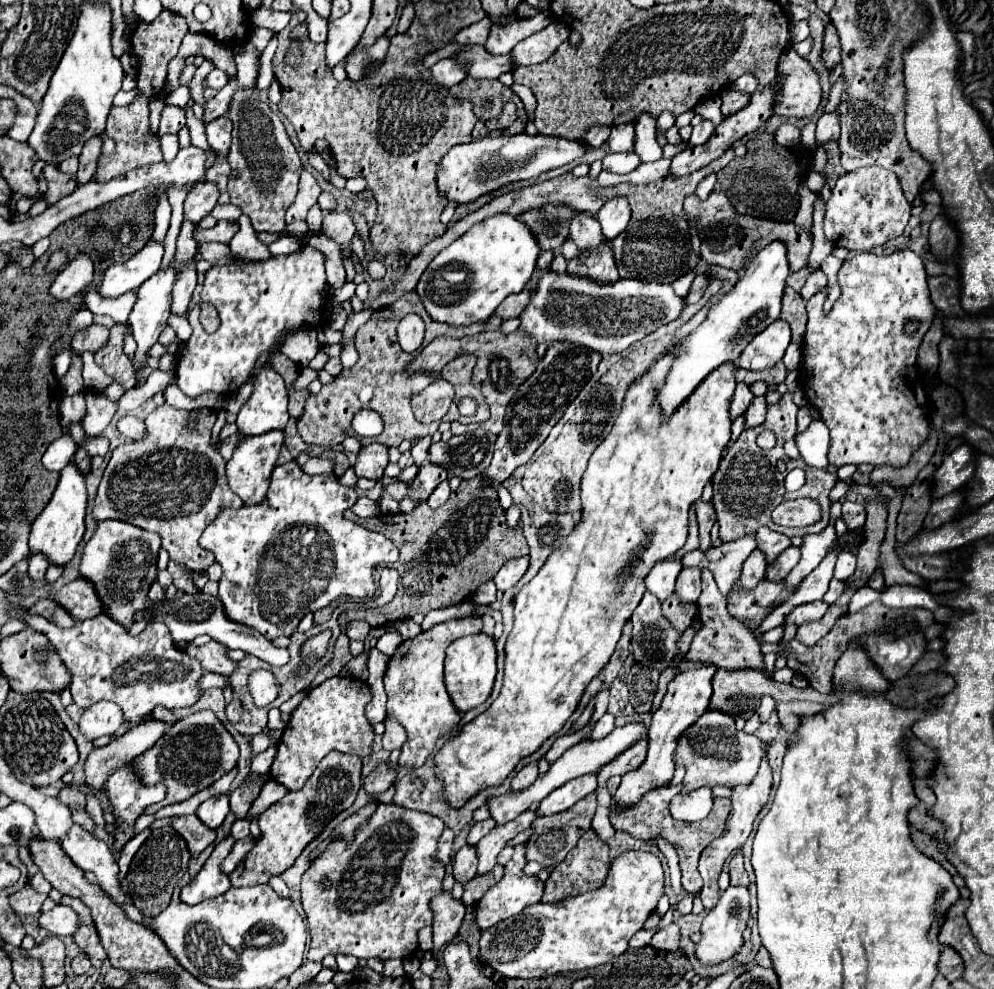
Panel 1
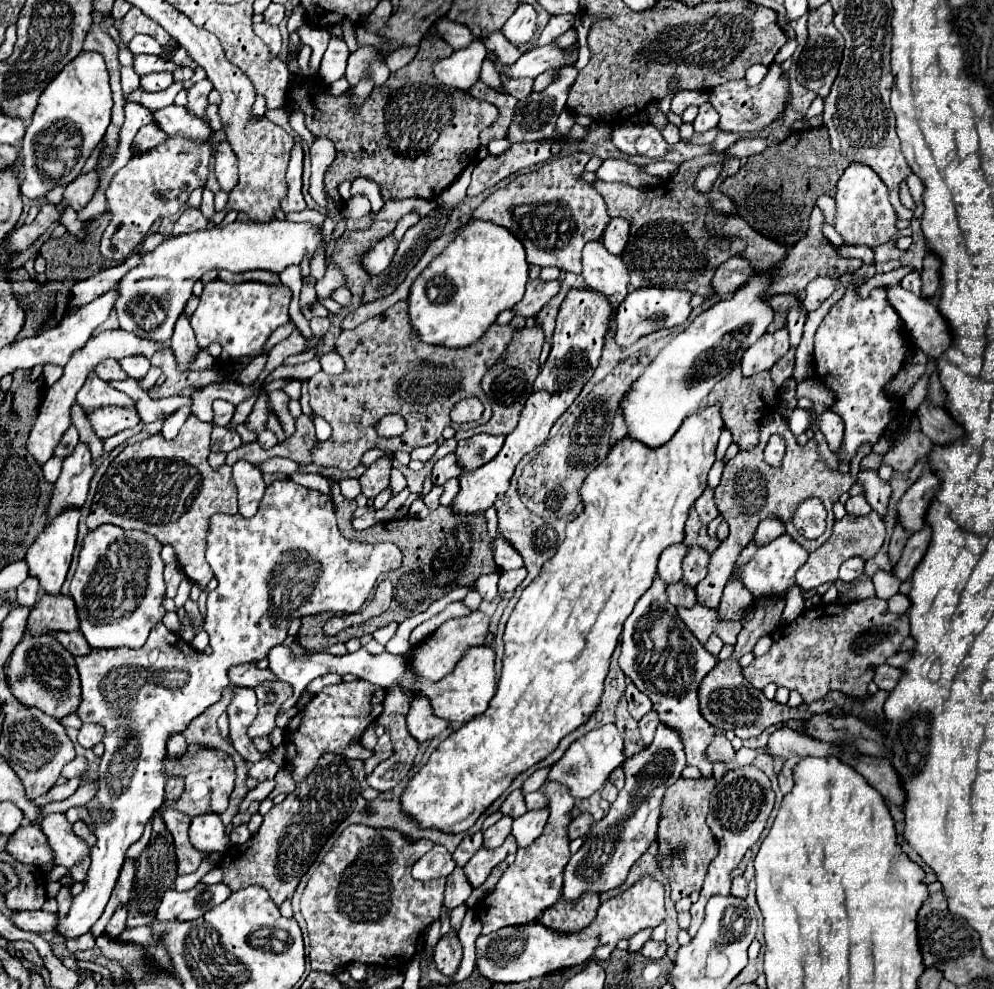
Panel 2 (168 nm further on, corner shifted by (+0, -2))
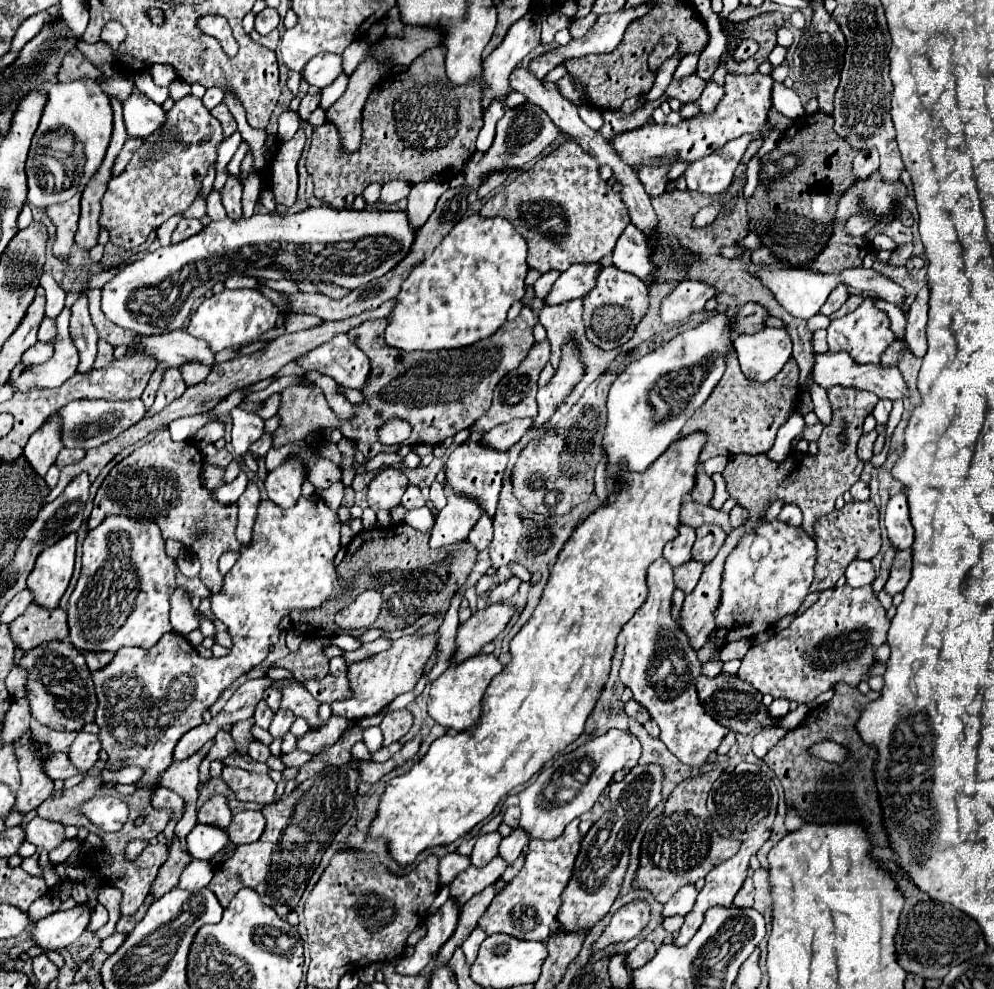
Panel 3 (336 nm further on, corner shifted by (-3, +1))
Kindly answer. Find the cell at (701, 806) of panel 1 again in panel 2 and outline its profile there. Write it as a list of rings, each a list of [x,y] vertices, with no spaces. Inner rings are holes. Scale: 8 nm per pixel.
[[[655,576],[653,586],[639,598],[635,610],[625,620],[621,632],[619,666],[623,674],[651,698],[659,720],[679,732],[687,766],[697,766],[707,778],[713,770],[713,764],[707,758],[707,746],[715,738],[715,728],[699,712],[697,688],[701,680],[715,668],[717,658],[703,650],[691,630],[687,630],[683,620],[677,616],[675,606],[667,600],[665,588],[667,582]]]

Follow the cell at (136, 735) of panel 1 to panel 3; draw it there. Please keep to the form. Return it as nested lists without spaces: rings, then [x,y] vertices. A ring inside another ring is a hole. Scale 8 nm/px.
[[[54,753],[48,763],[46,763],[46,775],[50,779],[68,779],[69,777],[78,774],[78,770],[70,763],[66,753]]]

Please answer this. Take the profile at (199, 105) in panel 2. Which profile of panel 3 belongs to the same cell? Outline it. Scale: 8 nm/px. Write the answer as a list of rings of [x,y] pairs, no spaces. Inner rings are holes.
[[[186,95],[184,99],[176,101],[176,105],[166,115],[166,125],[152,135],[146,137],[146,145],[142,145],[122,175],[114,177],[108,183],[108,191],[102,197],[102,215],[100,225],[110,231],[110,241],[122,249],[136,249],[140,247],[152,229],[160,227],[164,221],[168,221],[176,213],[184,213],[196,199],[196,195],[202,189],[202,179],[206,177],[208,169],[218,159],[218,147],[224,141],[222,125],[220,121],[204,107],[202,99],[194,95]]]

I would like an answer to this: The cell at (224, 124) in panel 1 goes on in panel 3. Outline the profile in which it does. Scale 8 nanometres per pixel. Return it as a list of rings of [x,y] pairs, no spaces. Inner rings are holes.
[[[228,175],[228,181],[226,181],[224,189],[222,189],[222,203],[226,207],[228,217],[232,217],[232,219],[242,217],[240,199],[242,199],[242,183],[240,183],[240,179],[236,175]]]

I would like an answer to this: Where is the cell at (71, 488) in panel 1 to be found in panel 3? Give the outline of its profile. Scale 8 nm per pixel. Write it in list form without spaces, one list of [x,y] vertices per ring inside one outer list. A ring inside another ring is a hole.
[[[70,533],[38,555],[36,565],[28,575],[28,587],[32,589],[38,605],[56,607],[60,603],[74,571],[74,551],[76,533]]]

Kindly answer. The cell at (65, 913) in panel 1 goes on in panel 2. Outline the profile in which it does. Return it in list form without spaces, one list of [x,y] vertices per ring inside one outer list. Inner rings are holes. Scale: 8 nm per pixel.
[[[35,910],[35,912],[15,912],[11,922],[19,928],[19,930],[27,930],[27,932],[51,932],[55,928],[57,922],[57,914],[51,912],[43,912],[43,910]]]

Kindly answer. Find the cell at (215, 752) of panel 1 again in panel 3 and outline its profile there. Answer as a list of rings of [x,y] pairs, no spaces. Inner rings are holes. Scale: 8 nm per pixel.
[[[214,793],[200,809],[198,809],[198,823],[208,823],[208,825],[216,825],[216,827],[222,827],[226,829],[228,823],[230,823],[230,807],[228,807],[228,801],[224,795],[220,793]]]

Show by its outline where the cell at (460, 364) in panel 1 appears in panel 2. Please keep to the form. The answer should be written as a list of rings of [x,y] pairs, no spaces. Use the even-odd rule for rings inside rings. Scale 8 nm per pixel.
[[[407,300],[397,302],[377,318],[371,318],[353,330],[341,332],[337,336],[335,350],[345,356],[345,372],[339,376],[319,372],[309,382],[309,406],[313,414],[325,418],[333,428],[331,440],[315,446],[313,464],[351,470],[361,462],[361,456],[367,450],[381,448],[391,452],[411,452],[413,448],[437,442],[447,426],[453,426],[455,430],[469,430],[485,424],[491,418],[491,404],[481,388],[481,380],[507,350],[515,332],[517,328],[513,326],[495,324],[475,346],[463,350],[427,346],[417,342],[417,338],[411,334]],[[469,396],[483,402],[483,416],[477,422],[453,424],[449,420],[451,408]],[[391,412],[405,418],[407,432],[399,438],[383,440],[375,432],[375,422]]]

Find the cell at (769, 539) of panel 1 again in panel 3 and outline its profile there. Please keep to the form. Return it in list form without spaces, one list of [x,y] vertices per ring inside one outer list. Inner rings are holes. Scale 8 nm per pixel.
[[[762,519],[756,529],[746,533],[724,565],[722,599],[716,611],[716,629],[712,631],[718,649],[740,637],[750,637],[750,625],[772,627],[780,617],[798,611],[814,579],[814,561],[816,543],[802,527],[790,527],[778,519],[772,523]]]

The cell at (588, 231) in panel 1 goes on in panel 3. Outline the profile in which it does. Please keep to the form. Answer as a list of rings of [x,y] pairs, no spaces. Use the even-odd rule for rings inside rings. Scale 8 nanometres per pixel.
[[[604,265],[598,273],[594,289],[590,289],[584,297],[584,323],[586,323],[586,335],[592,343],[596,343],[602,349],[614,349],[624,345],[640,317],[648,309],[648,287],[638,279],[636,275],[630,275],[626,271],[618,271],[614,265]]]

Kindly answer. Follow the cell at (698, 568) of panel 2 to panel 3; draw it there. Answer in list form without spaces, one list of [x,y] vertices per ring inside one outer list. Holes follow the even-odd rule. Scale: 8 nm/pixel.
[[[702,525],[696,529],[696,543],[692,547],[692,559],[698,559],[700,563],[708,565],[720,547],[724,545],[726,533],[718,525]]]

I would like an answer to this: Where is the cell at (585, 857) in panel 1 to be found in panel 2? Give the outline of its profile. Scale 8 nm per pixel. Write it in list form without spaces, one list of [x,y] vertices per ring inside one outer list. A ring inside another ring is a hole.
[[[585,894],[575,904],[563,902],[563,898],[559,898],[559,902],[551,910],[547,910],[547,914],[543,914],[541,922],[543,922],[543,926],[547,926],[553,932],[575,934],[593,922],[597,908],[599,908],[597,894]]]

